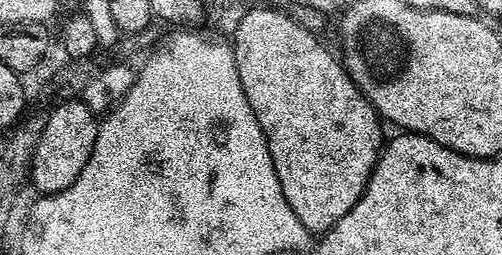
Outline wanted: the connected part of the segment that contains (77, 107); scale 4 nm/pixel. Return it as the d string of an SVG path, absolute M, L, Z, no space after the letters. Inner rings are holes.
M80 98L63 101L52 109L30 162L28 179L38 193L62 192L71 182L82 179L95 146L99 120Z

